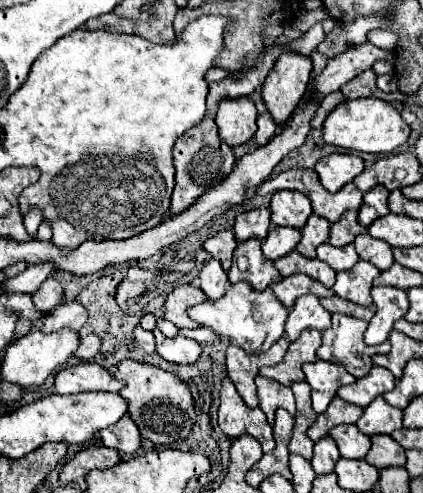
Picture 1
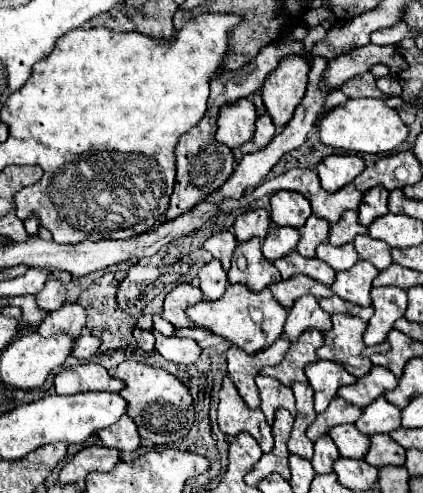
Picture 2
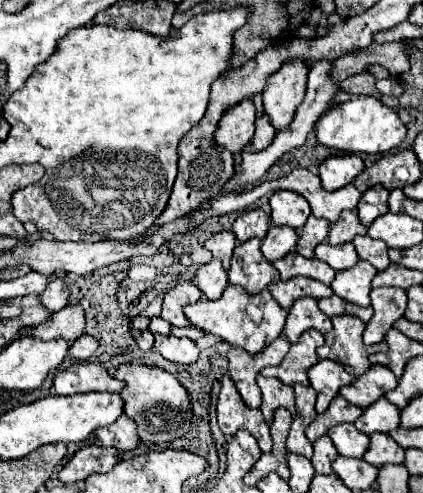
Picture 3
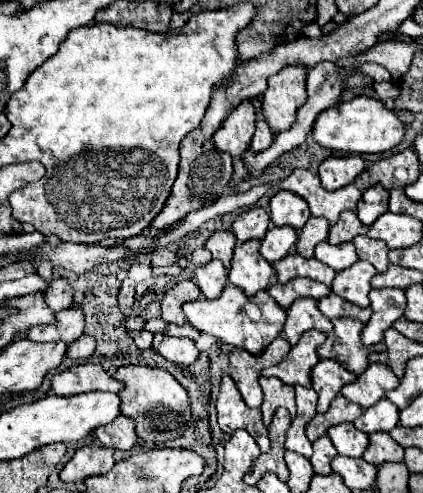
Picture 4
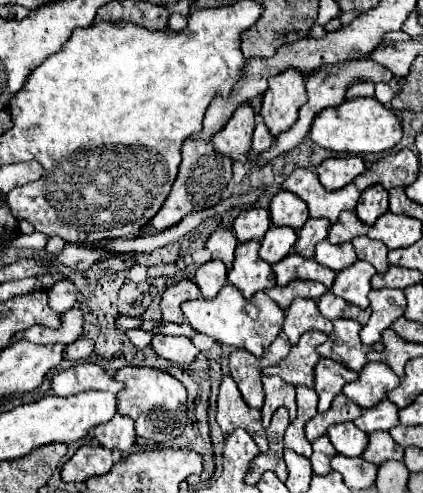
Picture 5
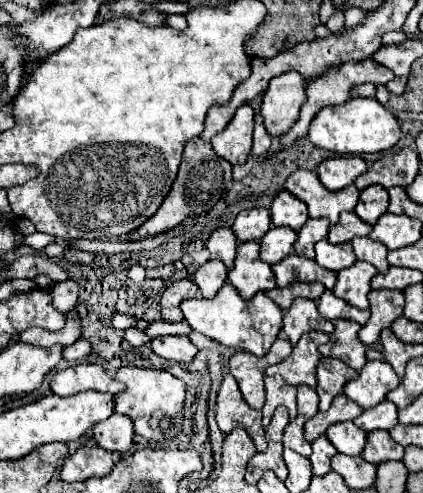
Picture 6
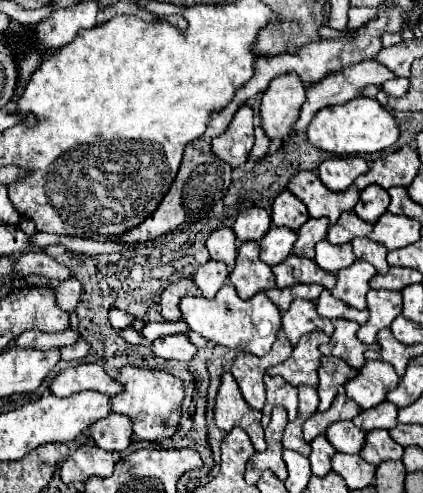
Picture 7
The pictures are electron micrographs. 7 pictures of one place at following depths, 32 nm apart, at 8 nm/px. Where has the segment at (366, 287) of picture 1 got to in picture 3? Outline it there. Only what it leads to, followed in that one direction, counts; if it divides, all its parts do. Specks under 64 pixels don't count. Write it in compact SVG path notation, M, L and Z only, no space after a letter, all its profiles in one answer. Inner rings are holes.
M358 260L352 268L336 272L332 290L346 302L352 302L358 306L370 306L370 290L372 290L370 282L376 274L378 270L370 262Z

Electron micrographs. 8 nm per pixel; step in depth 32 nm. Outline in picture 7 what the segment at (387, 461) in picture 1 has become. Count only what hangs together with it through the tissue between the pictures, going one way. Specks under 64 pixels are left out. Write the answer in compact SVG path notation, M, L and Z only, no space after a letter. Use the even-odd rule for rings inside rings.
M372 430L366 434L366 444L364 444L360 456L366 462L378 466L380 462L386 462L386 460L400 460L402 452L404 452L404 448L400 444L396 444L386 430Z

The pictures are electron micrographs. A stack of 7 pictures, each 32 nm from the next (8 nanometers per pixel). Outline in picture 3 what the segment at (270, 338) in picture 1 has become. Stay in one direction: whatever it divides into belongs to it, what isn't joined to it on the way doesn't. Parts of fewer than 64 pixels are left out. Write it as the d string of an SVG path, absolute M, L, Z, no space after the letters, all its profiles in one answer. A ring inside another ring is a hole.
M232 284L224 290L222 298L218 298L216 302L200 298L196 304L188 304L184 308L184 312L186 312L188 320L192 322L192 326L196 326L196 328L200 328L208 334L214 334L214 336L222 338L224 342L228 342L232 346L244 348L248 354L258 354L268 344L272 344L282 334L284 320L286 320L286 314L288 314L280 304L276 304L276 300L272 298L272 294L268 290L264 290L260 294L248 294L248 292L244 292L244 288L232 286ZM248 304L254 304L264 312L264 318L262 318L260 324L252 322L250 316L246 314Z

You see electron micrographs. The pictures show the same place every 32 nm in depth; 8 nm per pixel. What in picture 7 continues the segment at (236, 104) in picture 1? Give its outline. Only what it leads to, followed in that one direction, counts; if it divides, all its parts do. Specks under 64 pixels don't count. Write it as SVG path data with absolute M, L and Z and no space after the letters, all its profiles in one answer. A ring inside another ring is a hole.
M240 106L228 126L228 132L212 138L212 152L232 168L244 166L254 144L254 112L250 106Z

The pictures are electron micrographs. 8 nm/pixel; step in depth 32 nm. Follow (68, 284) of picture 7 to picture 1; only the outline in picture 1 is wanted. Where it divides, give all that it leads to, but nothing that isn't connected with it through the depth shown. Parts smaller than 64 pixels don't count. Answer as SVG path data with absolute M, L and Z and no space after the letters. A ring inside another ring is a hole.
M54 278L44 280L40 290L36 290L32 294L32 302L34 302L36 312L42 312L42 314L52 312L62 302L62 286L60 286L60 282L54 280Z

